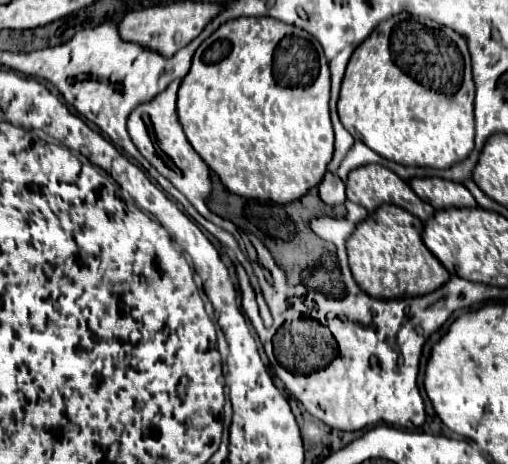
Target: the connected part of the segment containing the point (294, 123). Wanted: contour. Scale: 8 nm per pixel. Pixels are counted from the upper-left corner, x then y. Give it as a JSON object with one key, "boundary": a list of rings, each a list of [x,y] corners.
{"boundary":[[[239,17],[233,21],[223,23],[209,39],[205,39],[199,49],[193,55],[191,71],[185,75],[179,87],[179,99],[177,99],[177,113],[179,121],[183,125],[183,131],[187,135],[187,141],[191,147],[201,155],[201,159],[219,175],[223,185],[241,197],[249,199],[263,199],[263,201],[275,201],[275,203],[291,203],[299,197],[303,197],[309,189],[319,187],[323,175],[327,173],[327,165],[333,159],[335,151],[335,139],[333,139],[333,127],[329,117],[329,91],[331,91],[331,79],[329,79],[329,65],[325,59],[325,53],[317,39],[311,35],[311,47],[309,47],[309,33],[287,25],[283,21],[277,21],[273,17]]]}

